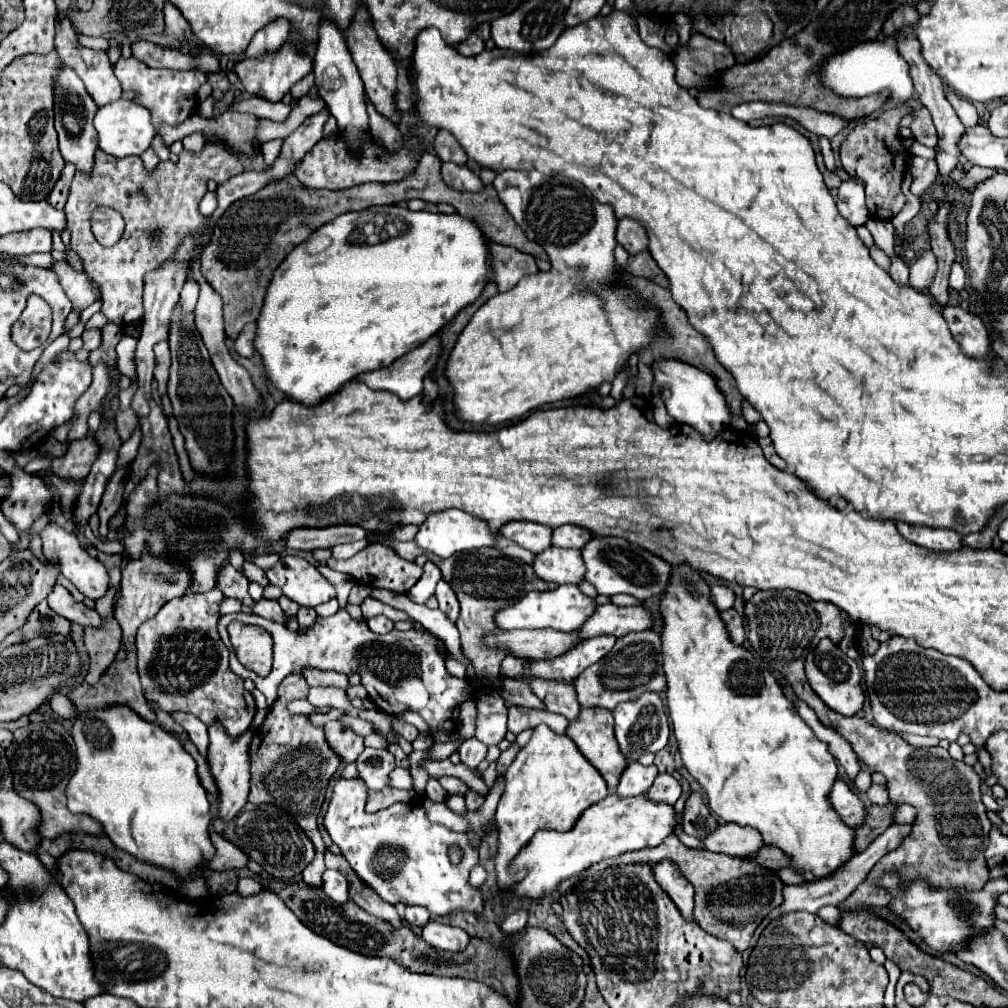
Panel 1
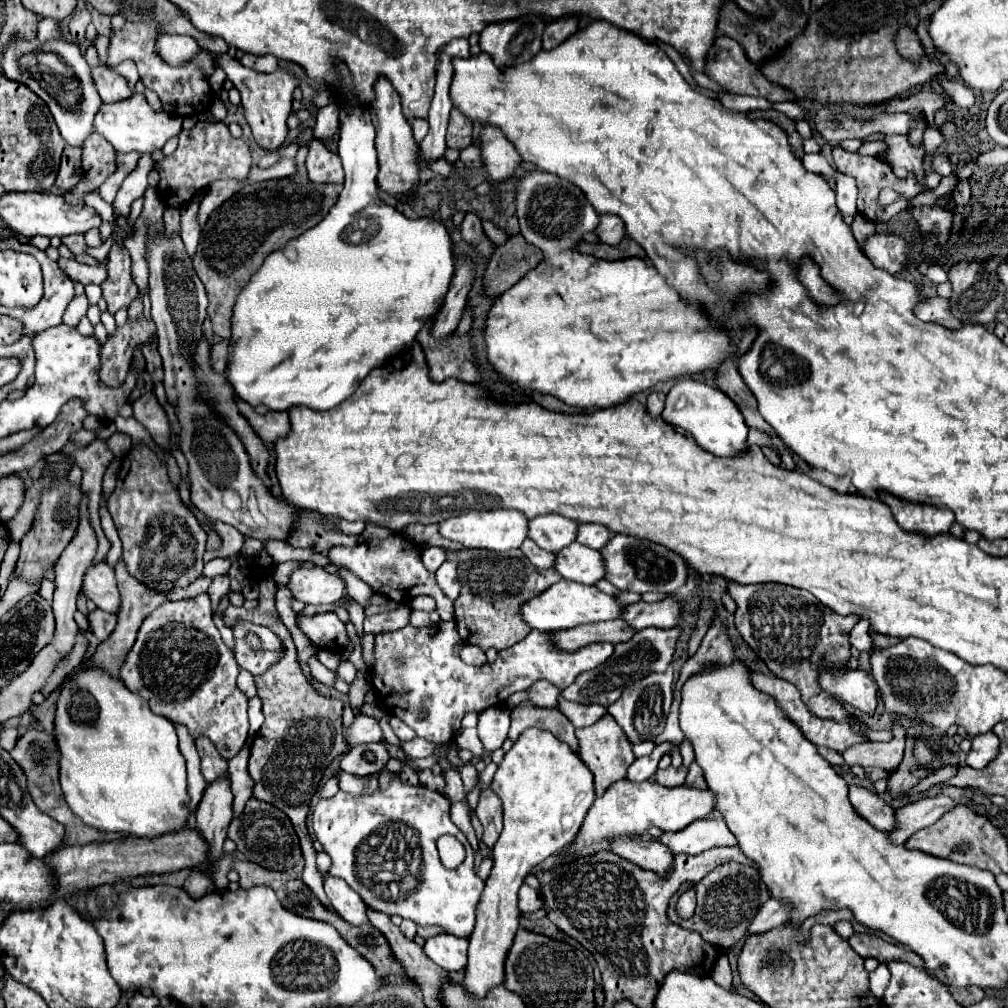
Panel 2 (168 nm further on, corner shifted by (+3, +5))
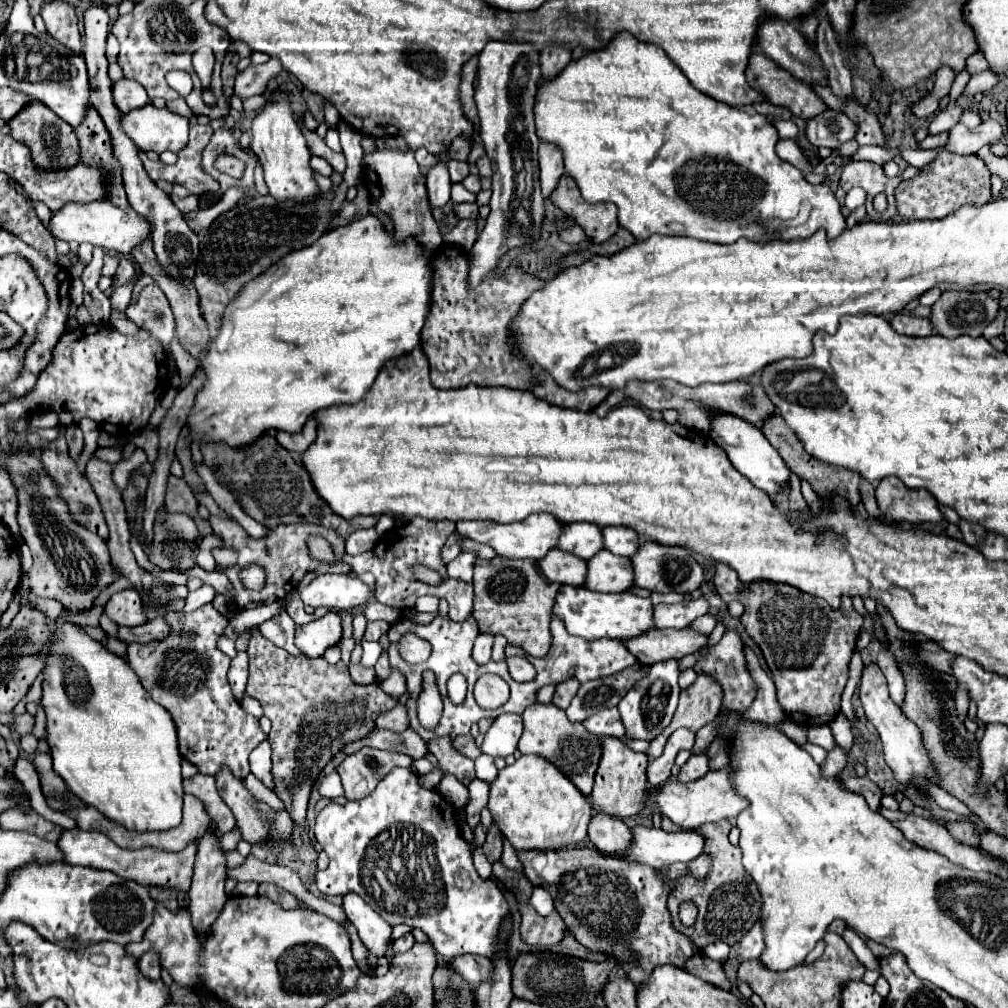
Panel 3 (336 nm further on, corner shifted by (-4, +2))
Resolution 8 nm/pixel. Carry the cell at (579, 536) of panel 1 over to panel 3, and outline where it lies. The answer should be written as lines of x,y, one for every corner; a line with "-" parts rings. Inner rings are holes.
604,527
602,539
604,539
604,549
624,557
630,557
634,553
634,547
638,547
640,543
638,535
628,527

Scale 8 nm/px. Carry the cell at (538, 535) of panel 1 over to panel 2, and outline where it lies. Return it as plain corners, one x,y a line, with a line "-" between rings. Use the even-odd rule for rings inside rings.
559,514
537,516
529,520
529,538
543,550
559,552
575,542
577,526
575,520
567,520

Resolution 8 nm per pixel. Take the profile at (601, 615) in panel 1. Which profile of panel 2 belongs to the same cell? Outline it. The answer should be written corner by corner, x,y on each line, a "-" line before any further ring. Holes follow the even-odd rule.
667,598
661,602
637,602
637,604
629,604
623,618
635,628
635,630
643,630
643,628
675,628
679,624
683,612
683,604
677,598

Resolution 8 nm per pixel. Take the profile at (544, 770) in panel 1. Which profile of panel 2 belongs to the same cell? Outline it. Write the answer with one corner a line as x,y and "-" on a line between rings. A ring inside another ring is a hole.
529,728
499,764
491,790
503,802
503,832
493,848
493,870
477,904
477,924
469,938
469,962
461,986
483,998
487,990
503,984
503,960
519,928
517,890
523,878
545,858
569,846
595,800
593,774
581,758
551,732

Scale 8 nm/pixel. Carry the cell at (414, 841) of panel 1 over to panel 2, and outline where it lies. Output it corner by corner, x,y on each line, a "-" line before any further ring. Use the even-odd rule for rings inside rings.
393,772
391,784
385,790
377,790
371,796
351,796
337,792
331,800
319,800
313,810
315,838
323,850
331,856
329,876
343,878
361,900
387,916
401,916
413,920
417,926
439,926
445,934
469,938
475,928
475,906
485,888
485,882
473,872
473,850
463,832
449,820
451,802
421,784
403,784
399,772
-
443,834
455,836
467,850
463,864
455,870
447,870
437,854
437,838

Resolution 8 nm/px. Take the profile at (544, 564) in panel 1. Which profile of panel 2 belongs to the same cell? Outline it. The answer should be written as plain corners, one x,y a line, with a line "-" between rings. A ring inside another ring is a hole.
577,542
557,552
555,570
565,580
573,580
579,584
597,584
605,576
601,552

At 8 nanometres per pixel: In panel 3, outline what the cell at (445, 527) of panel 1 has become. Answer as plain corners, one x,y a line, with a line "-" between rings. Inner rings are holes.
534,513
528,515
524,521
514,523
494,523
494,521
462,521
456,523
456,531
464,537
470,537
478,543
490,545
498,557
504,559
540,559
546,555
550,547
556,547
560,529
564,523
558,523
558,519
552,519
548,513

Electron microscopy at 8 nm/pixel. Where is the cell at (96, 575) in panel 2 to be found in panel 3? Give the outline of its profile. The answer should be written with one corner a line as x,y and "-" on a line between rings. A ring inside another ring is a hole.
124,589
114,593
106,607
104,613
118,625
142,625
146,623
146,611
144,611
144,603
140,599
140,595
134,589

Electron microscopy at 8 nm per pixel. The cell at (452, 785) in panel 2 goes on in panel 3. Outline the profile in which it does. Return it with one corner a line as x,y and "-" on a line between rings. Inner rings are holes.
432,739
428,743
428,749
436,757
440,769
444,773
454,775
462,785
468,785
476,777
476,773
474,773
474,761
468,759
468,757
464,757
464,755
460,755
452,747
450,739

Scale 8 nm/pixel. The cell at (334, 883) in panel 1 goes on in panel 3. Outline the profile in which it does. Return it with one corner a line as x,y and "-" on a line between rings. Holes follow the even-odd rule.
346,893
342,907
350,923
358,929
362,943
376,957
382,957
386,951
386,943
392,937
392,927
368,903
364,903
358,893

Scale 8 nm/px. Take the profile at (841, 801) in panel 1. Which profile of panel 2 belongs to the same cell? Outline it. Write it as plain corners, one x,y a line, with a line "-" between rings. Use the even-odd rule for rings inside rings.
851,786
849,788
849,800
853,804
853,808
867,820
871,822
877,830
883,832
891,832
895,828
895,808
883,800
881,796
877,796
875,792
861,788
861,786

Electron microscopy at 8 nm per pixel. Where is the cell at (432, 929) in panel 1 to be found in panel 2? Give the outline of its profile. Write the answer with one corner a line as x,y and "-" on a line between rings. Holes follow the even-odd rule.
439,934
425,942
425,954
443,970
459,972
467,964
467,938
457,938
451,934

